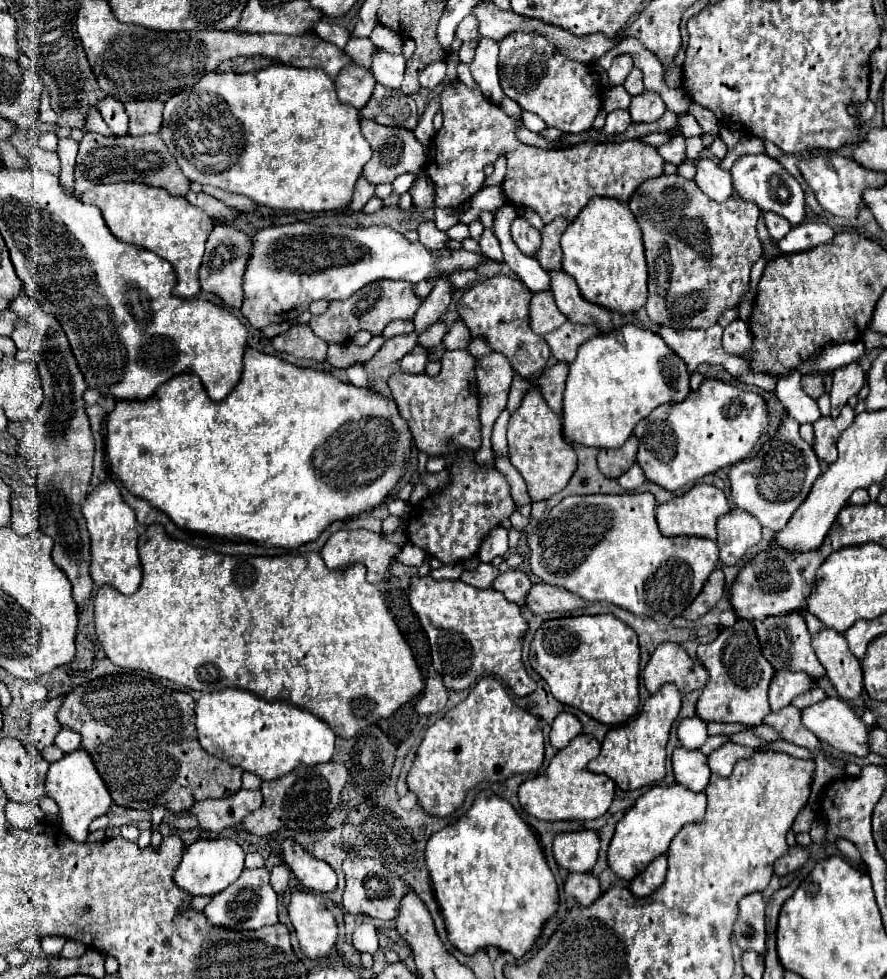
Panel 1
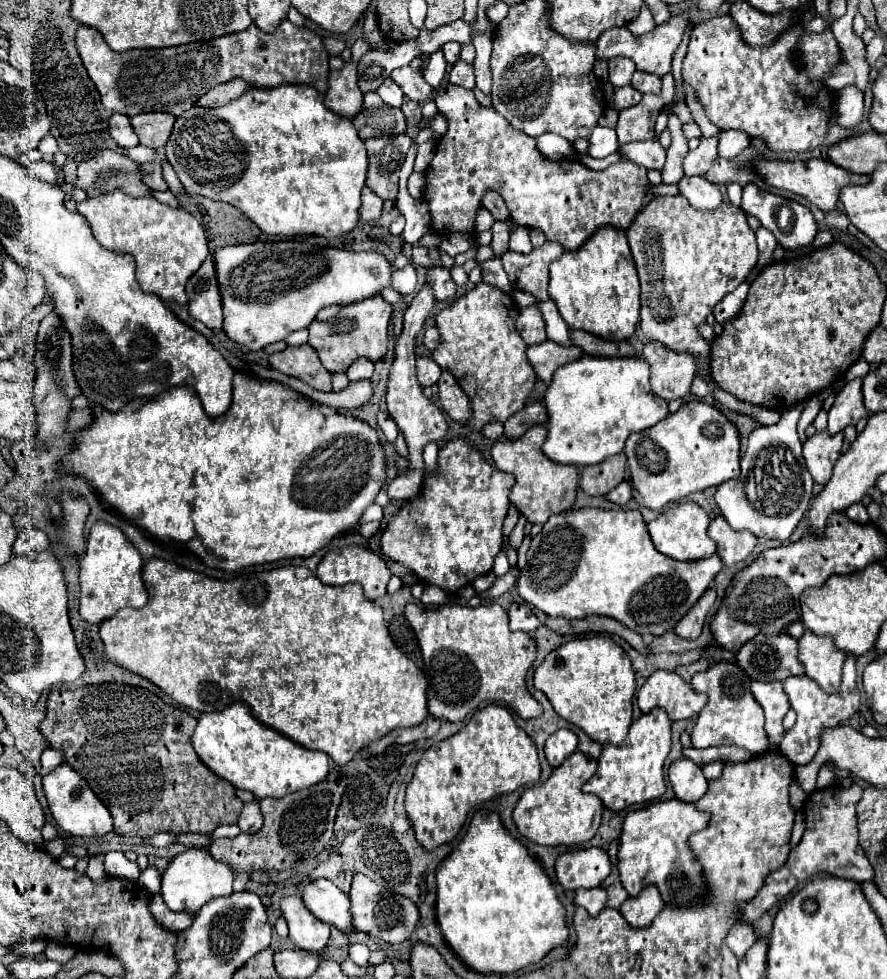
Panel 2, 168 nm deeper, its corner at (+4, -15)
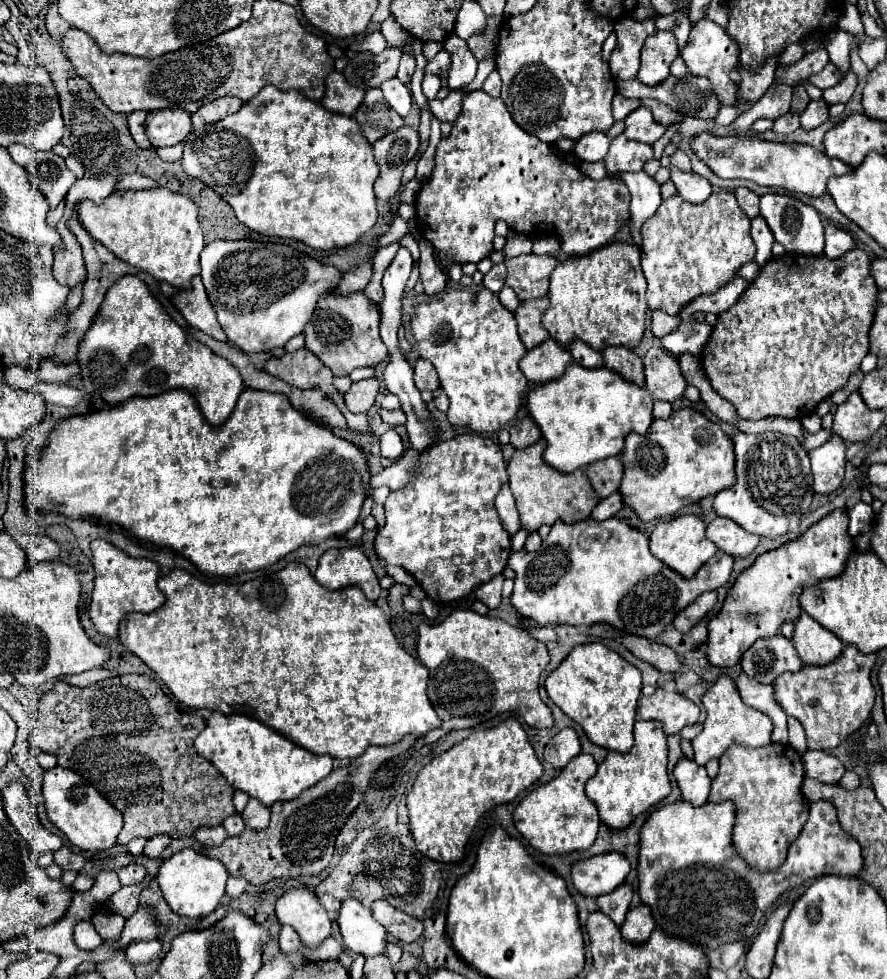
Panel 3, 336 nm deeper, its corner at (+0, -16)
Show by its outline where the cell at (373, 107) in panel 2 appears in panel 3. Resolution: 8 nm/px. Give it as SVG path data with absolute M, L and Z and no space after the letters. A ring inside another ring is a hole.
M369 88L365 92L365 100L361 102L361 108L355 112L355 120L359 122L363 136L371 144L387 136L389 132L405 126L403 118L393 108L389 108L379 88Z

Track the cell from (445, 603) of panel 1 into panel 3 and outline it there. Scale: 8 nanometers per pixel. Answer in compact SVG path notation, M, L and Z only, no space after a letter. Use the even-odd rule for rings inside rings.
M453 610L441 624L419 624L417 659L429 668L427 694L429 700L441 718L443 726L431 732L431 742L455 728L473 728L479 722L485 722L503 712L517 712L533 728L551 728L553 714L549 706L539 698L539 676L549 664L549 654L543 642L531 638L525 630L507 624L501 618L481 616L473 610Z

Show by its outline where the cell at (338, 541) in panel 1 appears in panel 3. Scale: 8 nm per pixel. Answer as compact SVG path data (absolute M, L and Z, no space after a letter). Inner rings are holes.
M359 546L327 550L319 558L315 580L329 590L359 586L371 602L375 602L381 592L379 578L375 576L371 562L367 560Z

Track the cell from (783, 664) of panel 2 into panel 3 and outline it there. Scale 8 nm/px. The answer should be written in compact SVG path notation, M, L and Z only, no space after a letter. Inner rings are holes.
M783 634L757 640L741 658L743 672L763 684L775 682L783 672L799 672L801 658L793 648L793 642Z

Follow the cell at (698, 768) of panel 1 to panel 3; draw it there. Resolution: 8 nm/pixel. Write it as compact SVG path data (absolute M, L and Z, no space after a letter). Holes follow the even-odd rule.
M683 758L677 762L673 776L679 784L683 800L691 802L693 806L703 806L707 802L711 790L711 778L707 776L705 766L699 766L693 760Z

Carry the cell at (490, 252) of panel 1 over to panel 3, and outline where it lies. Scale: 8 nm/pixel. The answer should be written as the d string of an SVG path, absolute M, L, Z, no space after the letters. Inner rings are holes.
M495 264L483 278L483 286L489 288L491 292L499 292L503 286L505 286L505 276L507 276L507 270L505 270L505 264Z

